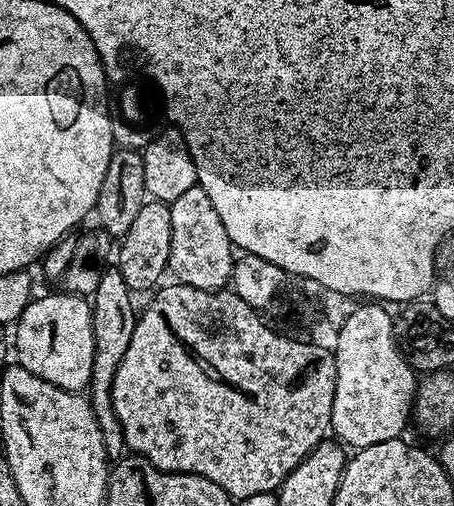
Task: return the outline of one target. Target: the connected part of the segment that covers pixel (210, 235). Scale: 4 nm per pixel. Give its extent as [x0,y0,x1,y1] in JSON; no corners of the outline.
[167,183,237,291]

